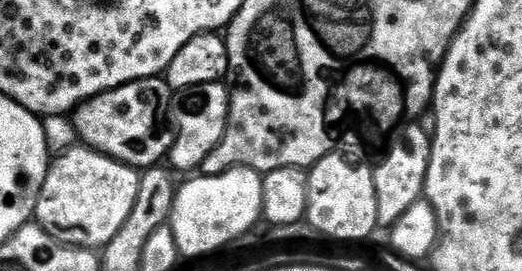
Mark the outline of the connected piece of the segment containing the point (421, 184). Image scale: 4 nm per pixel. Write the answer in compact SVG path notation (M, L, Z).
M411 120L408 126L400 125L391 138L391 147L387 155L374 167L375 187L377 188L377 216L379 226L390 228L405 214L406 209L413 208L423 197L427 188L427 173L431 159L431 140L418 121Z

